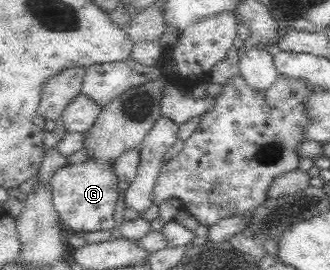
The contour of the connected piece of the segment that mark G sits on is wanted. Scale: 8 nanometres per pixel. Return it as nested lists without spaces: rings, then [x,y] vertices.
[[[161,75],[157,79],[145,82],[143,85],[138,85],[131,90],[124,91],[118,95],[108,105],[104,105],[96,124],[86,132],[83,148],[86,149],[87,158],[83,162],[69,164],[68,167],[62,167],[60,171],[50,179],[51,191],[54,208],[58,212],[60,221],[63,226],[72,229],[72,231],[82,231],[90,233],[90,231],[111,231],[112,227],[116,225],[114,221],[114,211],[116,209],[116,200],[119,198],[119,178],[114,169],[114,160],[127,149],[140,145],[141,141],[146,137],[156,125],[156,123],[163,117],[161,106],[165,97],[165,90],[170,86],[175,85],[178,92],[184,96],[192,96],[194,84],[189,82],[182,83],[174,82],[170,77]]]

